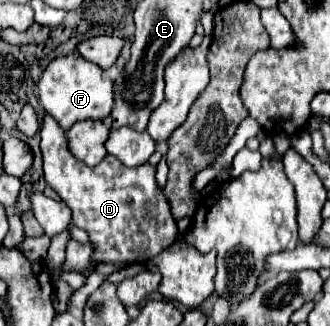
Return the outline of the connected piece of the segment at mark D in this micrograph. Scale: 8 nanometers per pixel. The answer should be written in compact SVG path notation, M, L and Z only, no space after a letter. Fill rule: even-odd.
M44 114L40 136L46 182L70 206L72 222L88 232L96 248L94 262L146 262L176 242L178 228L164 194L156 186L154 166L128 168L114 156L106 156L100 164L88 168L72 156L66 132L48 114Z

